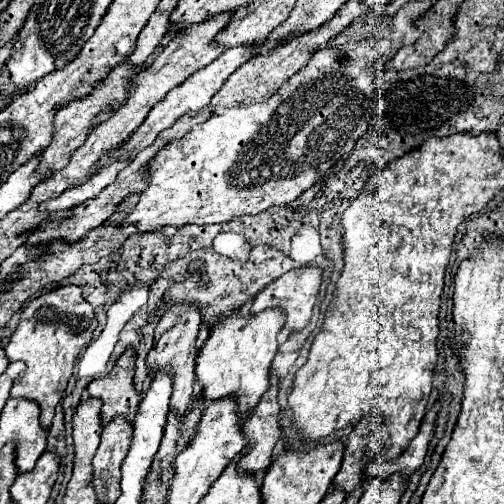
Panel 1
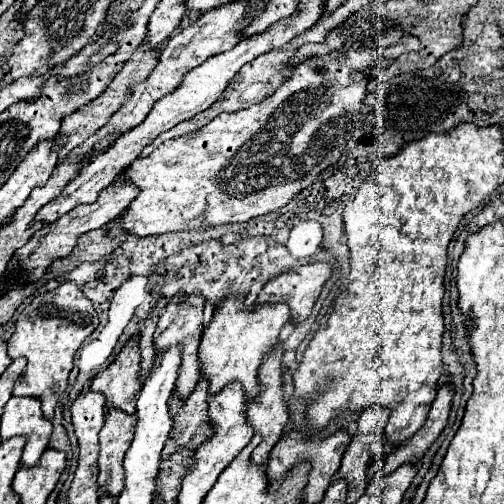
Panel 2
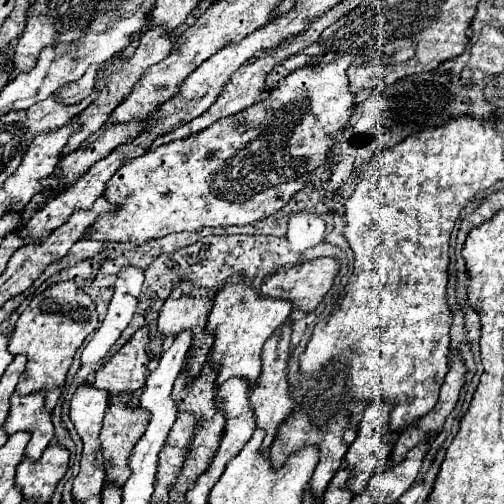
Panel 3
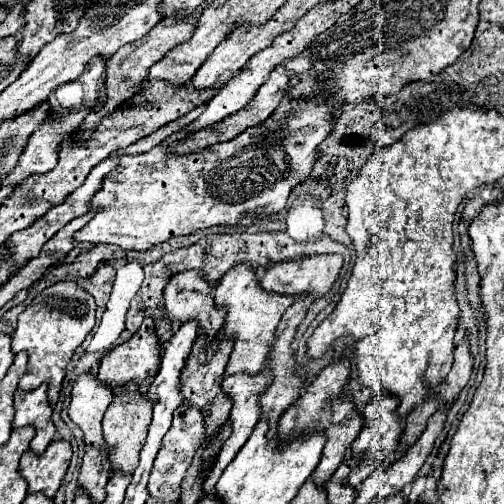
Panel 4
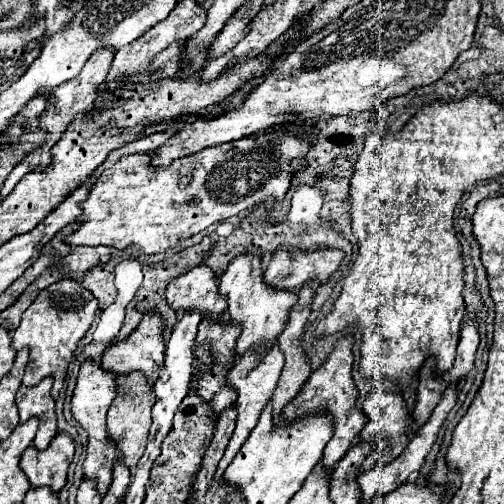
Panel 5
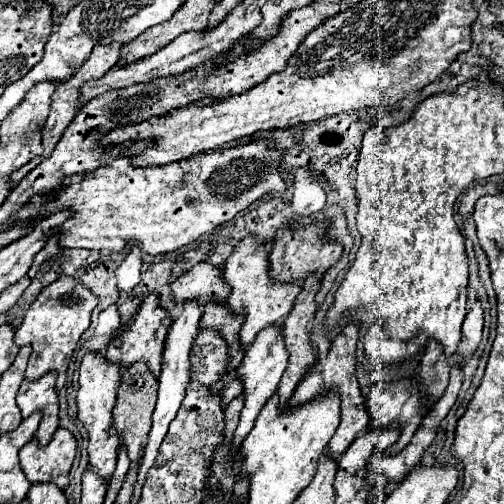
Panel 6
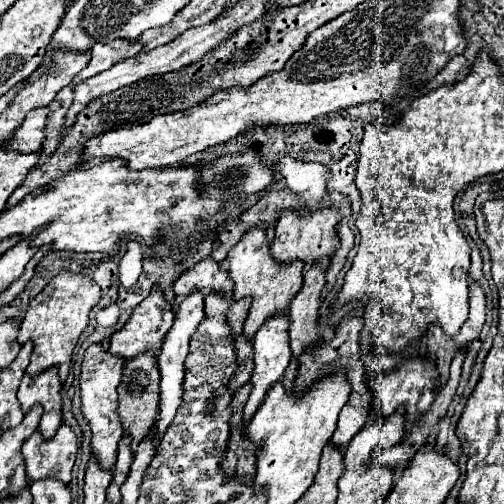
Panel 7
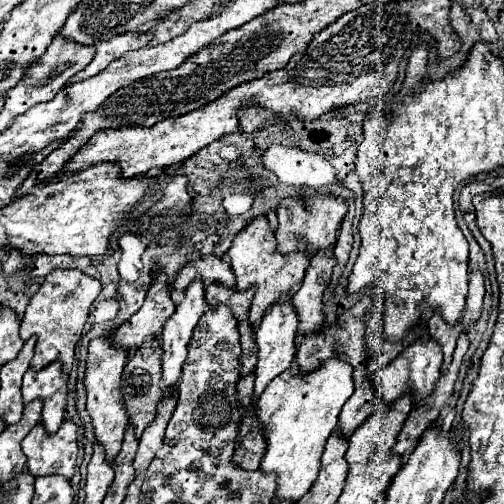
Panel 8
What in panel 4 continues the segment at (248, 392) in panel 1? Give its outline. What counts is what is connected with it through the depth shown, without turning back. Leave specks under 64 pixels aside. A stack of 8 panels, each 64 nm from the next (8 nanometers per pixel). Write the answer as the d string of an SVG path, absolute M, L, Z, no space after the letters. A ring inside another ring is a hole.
M240 264L224 274L224 278L218 282L216 292L214 292L216 308L226 310L226 318L224 318L224 326L222 326L224 338L232 338L232 342L234 342L232 354L230 354L226 370L224 370L224 378L238 374L238 372L246 372L250 376L262 372L268 344L276 336L276 326L278 326L282 314L286 312L286 308L292 306L294 300L296 300L294 296L266 294L258 284L256 274L246 264Z

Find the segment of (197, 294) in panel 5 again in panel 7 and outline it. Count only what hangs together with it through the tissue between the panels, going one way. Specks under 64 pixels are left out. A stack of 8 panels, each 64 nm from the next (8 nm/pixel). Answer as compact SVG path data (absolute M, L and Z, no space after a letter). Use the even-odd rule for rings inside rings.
M206 258L186 270L176 282L174 282L174 294L188 296L192 292L202 292L208 296L210 292L218 292L224 296L232 294L232 280L228 280L226 266L214 262L212 258Z

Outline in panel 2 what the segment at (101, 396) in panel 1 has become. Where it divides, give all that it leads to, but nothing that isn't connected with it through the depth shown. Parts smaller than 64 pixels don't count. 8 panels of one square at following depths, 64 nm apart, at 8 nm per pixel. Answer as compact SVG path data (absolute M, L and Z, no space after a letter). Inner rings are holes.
M130 338L126 346L120 350L116 360L100 372L92 384L92 392L100 392L106 396L106 408L122 410L126 414L136 412L136 400L142 384L138 382L140 372L140 338Z

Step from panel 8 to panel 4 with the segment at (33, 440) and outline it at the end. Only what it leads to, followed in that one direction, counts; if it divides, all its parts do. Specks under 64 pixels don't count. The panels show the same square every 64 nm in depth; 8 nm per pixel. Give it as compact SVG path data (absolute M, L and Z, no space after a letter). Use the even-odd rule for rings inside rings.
M64 440L52 442L40 456L30 450L24 452L20 458L20 476L28 482L28 494L44 492L48 498L54 498L66 476L70 458L72 448Z

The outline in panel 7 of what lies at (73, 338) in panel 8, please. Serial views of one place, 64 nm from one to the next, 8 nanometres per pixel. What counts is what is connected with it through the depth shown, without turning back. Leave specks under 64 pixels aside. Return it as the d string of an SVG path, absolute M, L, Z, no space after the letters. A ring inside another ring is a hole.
M60 272L36 298L32 298L18 332L20 344L24 344L28 338L34 342L34 352L26 374L36 376L48 368L58 368L60 382L66 382L72 362L72 350L76 348L80 334L86 330L88 314L98 304L98 300L100 288L92 284L92 280L86 280L86 276L72 276L72 272Z

